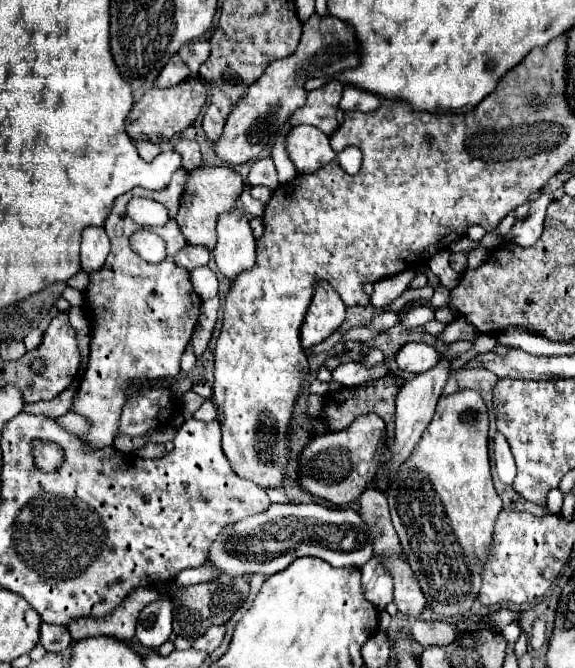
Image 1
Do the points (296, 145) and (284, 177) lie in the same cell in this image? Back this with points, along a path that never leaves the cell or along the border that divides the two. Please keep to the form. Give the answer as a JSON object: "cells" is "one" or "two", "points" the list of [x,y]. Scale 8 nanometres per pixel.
{"cells":"two","points":[[286,134],[286,151],[288,152],[289,158],[293,161],[293,166],[295,166],[298,175]]}

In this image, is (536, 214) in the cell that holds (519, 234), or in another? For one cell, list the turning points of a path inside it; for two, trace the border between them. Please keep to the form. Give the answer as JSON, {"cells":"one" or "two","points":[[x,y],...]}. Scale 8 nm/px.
{"cells":"one","points":[[527,224]]}

